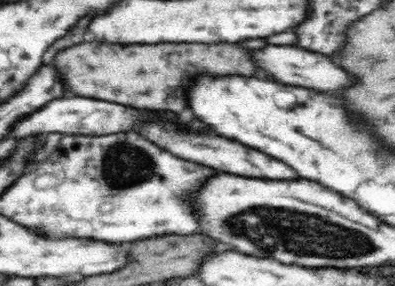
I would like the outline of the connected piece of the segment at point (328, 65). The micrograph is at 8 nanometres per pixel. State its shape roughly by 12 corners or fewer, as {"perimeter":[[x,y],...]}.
{"perimeter":[[296,46],[250,56],[284,84],[320,92],[346,86],[328,56]]}

